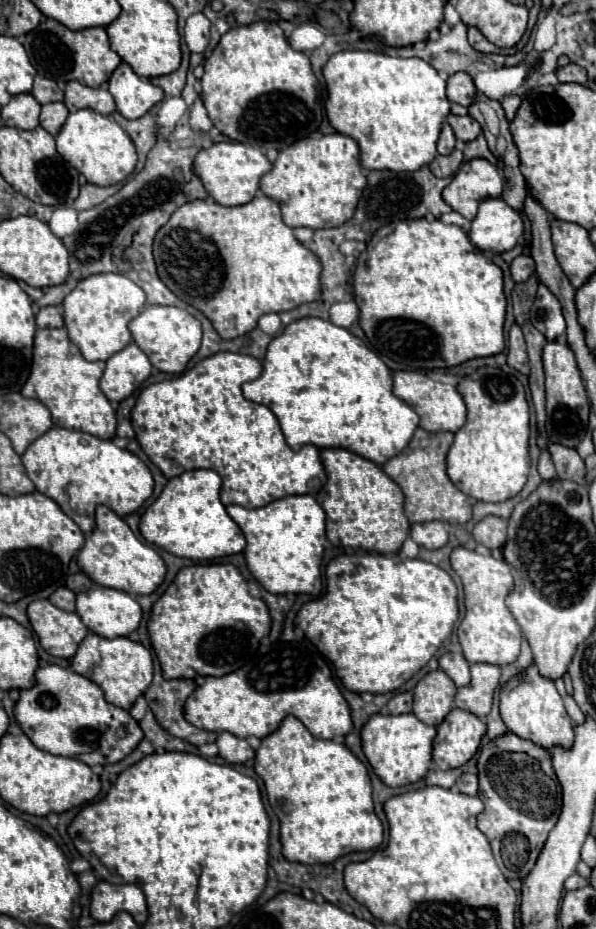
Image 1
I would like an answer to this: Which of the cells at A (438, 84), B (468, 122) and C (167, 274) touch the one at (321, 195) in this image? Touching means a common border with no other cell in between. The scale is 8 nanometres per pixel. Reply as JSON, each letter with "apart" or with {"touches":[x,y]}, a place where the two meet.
{"A":{"touches":[358,147]},"B":"apart","C":{"touches":[278,206]}}

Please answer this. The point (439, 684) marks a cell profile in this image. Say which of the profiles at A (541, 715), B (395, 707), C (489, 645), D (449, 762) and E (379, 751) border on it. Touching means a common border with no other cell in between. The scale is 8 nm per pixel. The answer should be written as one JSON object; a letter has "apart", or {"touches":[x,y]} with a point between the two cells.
{"A":"apart","B":{"touches":[412,702]},"C":"apart","D":{"touches":[445,716]},"E":{"touches":[422,720]}}

